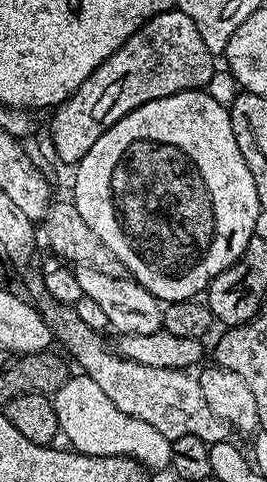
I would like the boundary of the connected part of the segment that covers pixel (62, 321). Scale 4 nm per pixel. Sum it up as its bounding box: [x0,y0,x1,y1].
[25,270,231,444]

